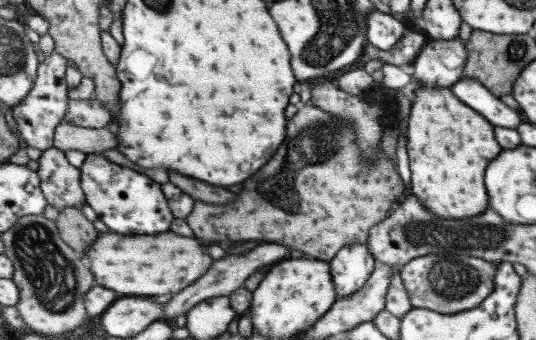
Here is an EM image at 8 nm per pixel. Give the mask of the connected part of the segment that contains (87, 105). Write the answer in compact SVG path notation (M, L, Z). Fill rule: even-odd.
M92 91L91 95L89 95L89 99L67 99L67 108L62 122L88 129L98 129L109 127L110 118L108 110L93 97Z

